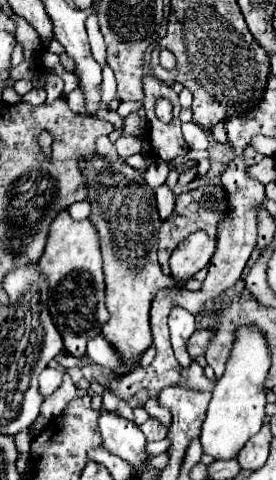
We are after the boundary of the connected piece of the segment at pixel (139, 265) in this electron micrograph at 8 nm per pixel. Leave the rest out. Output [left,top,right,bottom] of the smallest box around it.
[81,155,173,375]

